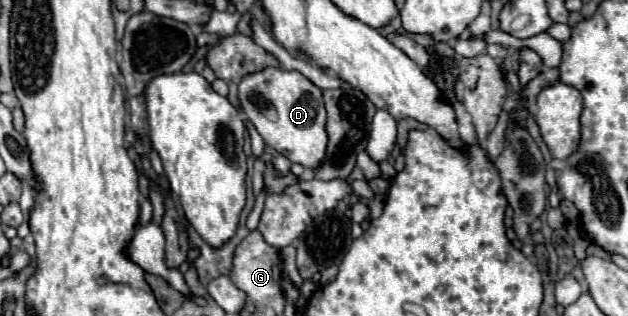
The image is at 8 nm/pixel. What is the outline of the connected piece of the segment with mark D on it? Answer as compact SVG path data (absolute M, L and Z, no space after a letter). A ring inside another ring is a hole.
M267 66L265 70L247 74L239 84L241 110L253 122L265 144L285 154L291 162L299 162L307 168L317 168L325 156L327 132L325 132L325 106L321 88L297 70L283 70Z

